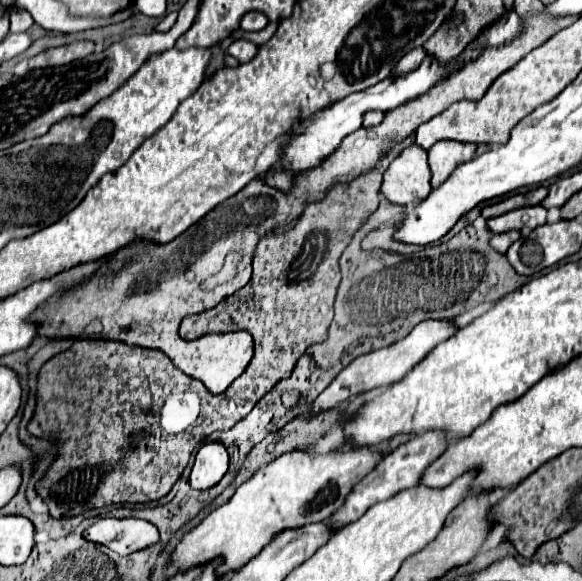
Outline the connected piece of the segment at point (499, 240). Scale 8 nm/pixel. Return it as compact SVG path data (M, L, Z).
M508 231L508 233L502 233L502 235L492 235L492 241L490 243L492 243L492 247L496 251L506 253L508 247L512 245L512 241L520 239L520 235L522 235L522 231Z

